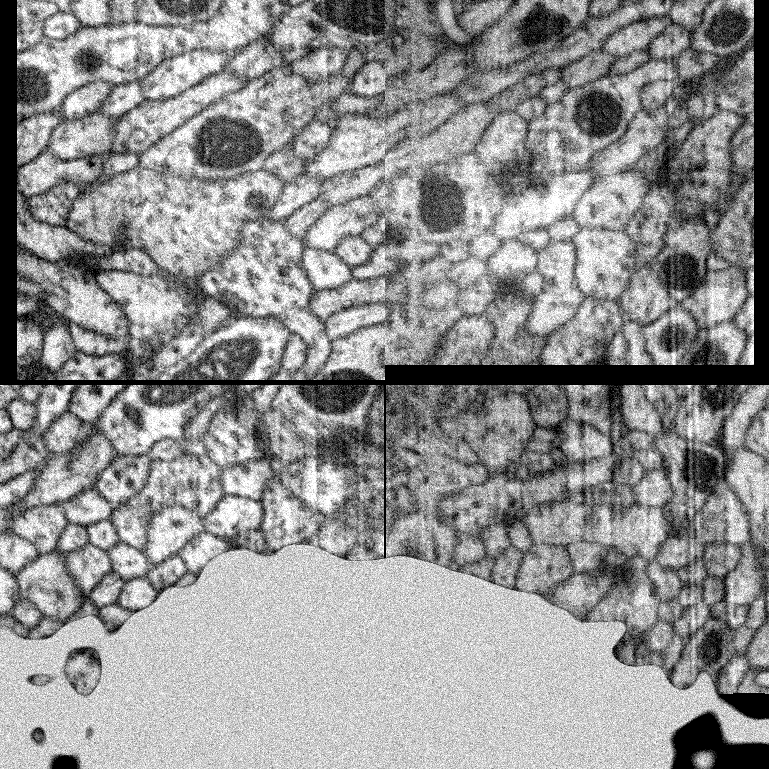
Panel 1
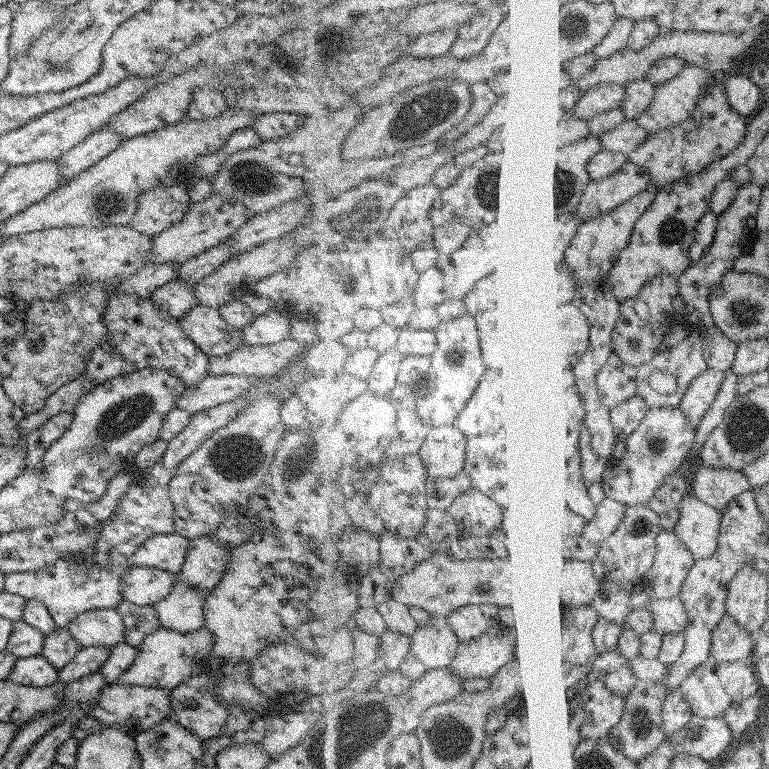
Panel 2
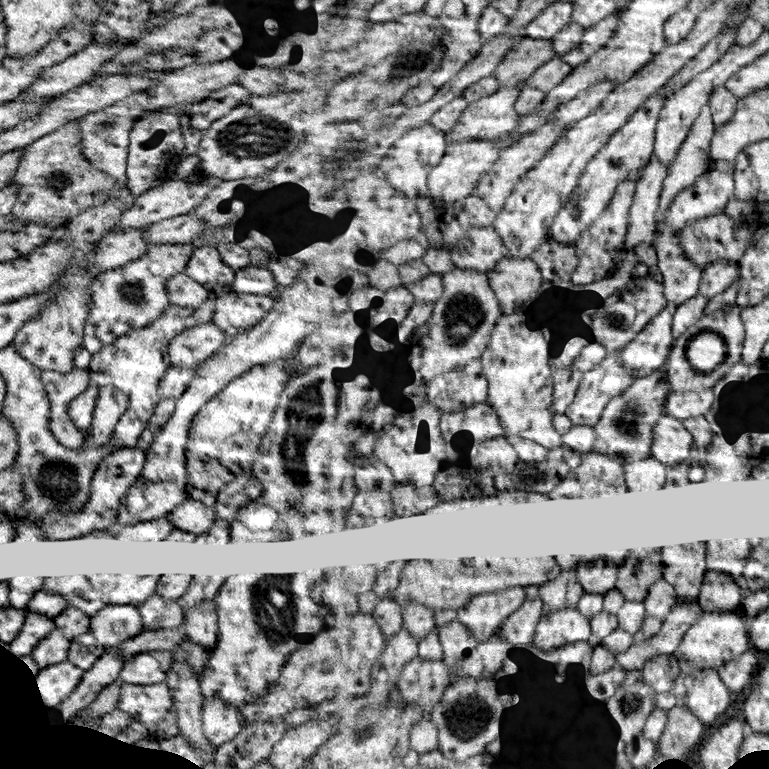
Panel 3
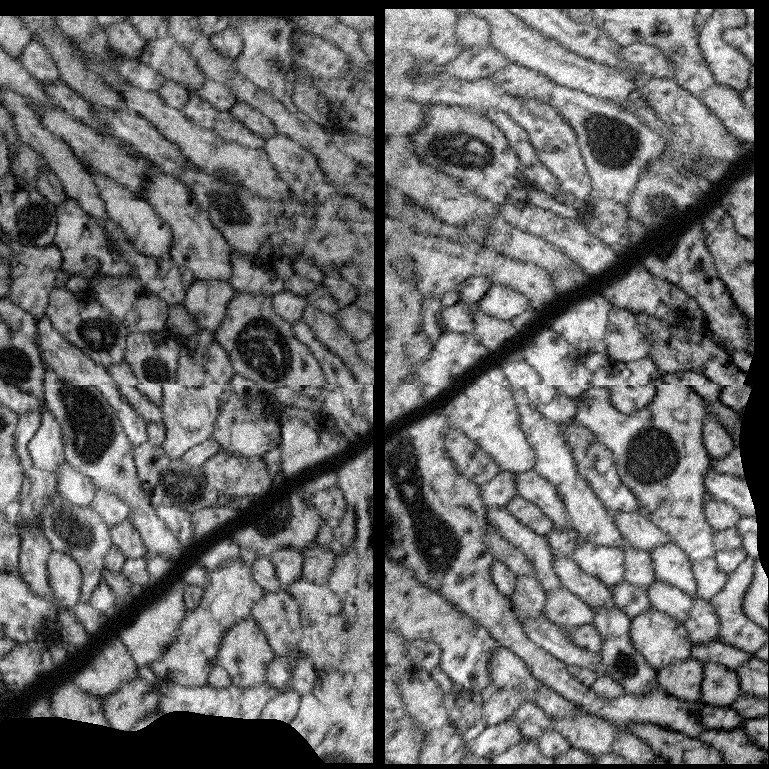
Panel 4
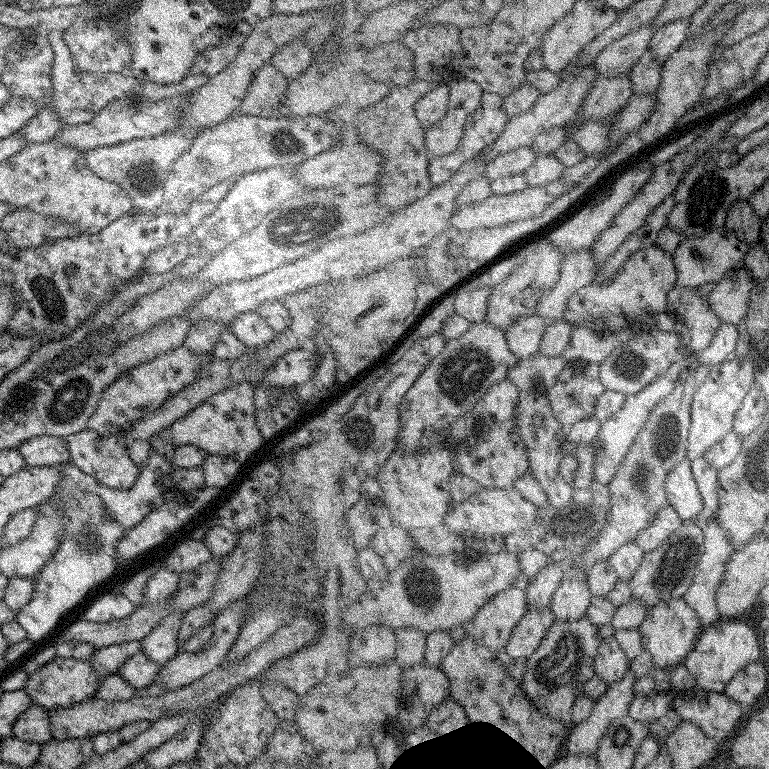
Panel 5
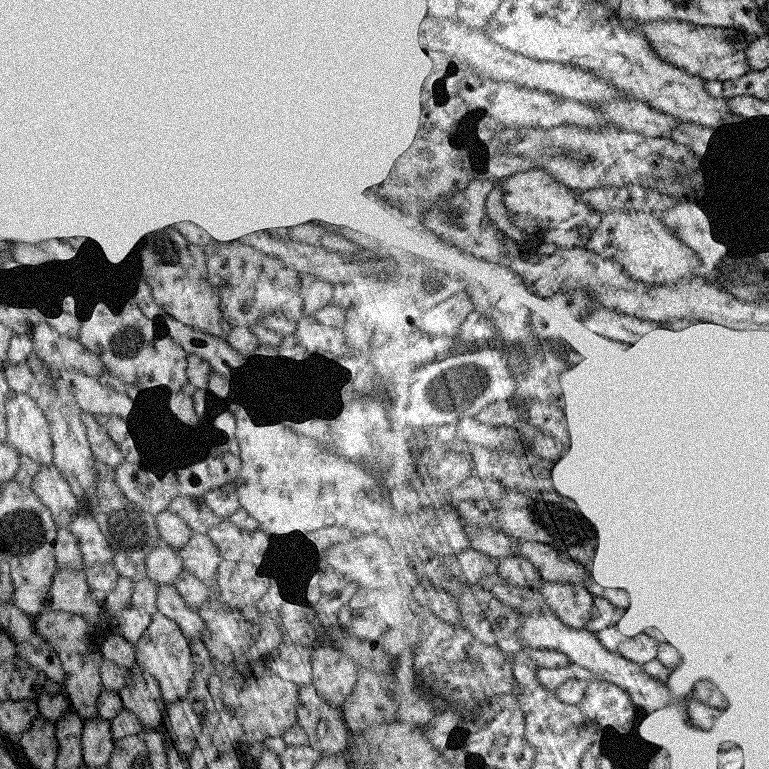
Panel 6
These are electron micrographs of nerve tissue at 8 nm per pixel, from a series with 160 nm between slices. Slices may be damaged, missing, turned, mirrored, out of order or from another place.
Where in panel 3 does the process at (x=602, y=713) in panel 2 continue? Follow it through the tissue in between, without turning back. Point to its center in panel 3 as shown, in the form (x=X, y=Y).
(x=599, y=688)

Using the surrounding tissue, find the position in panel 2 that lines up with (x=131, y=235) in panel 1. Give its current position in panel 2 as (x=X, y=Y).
(x=4, y=298)

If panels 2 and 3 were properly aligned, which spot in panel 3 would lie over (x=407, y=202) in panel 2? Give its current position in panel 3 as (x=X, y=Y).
(x=403, y=151)

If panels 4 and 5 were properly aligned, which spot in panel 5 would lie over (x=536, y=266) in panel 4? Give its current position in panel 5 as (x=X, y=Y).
(x=214, y=296)

